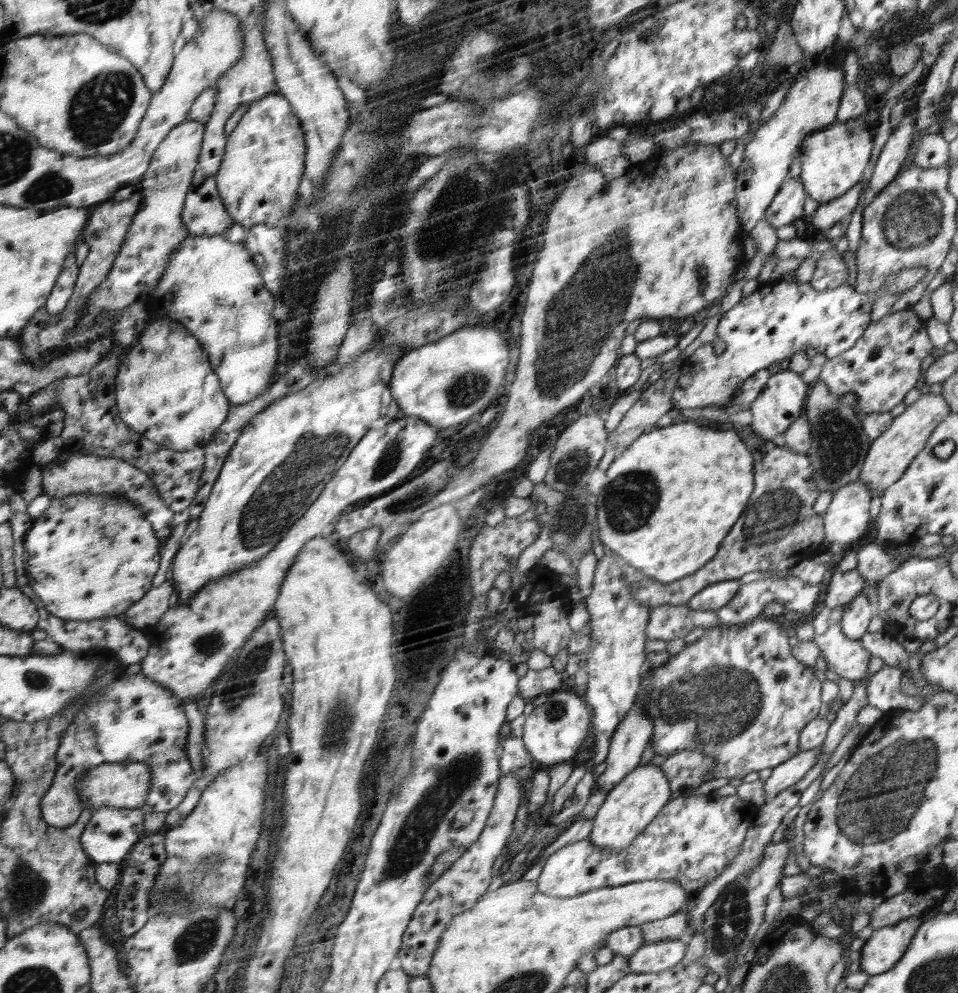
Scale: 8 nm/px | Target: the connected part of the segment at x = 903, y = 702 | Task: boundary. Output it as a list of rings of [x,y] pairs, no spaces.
[[[885,665],[869,678],[867,686],[868,704],[886,712],[891,709],[918,711],[926,700],[920,695],[910,696],[900,690],[903,670],[900,667]]]

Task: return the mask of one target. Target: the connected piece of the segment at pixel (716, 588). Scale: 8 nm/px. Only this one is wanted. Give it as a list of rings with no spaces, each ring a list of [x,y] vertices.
[[[736,579],[716,582],[714,585],[706,586],[706,589],[703,589],[701,593],[694,595],[687,605],[692,610],[716,611],[736,597],[740,586],[742,585]]]

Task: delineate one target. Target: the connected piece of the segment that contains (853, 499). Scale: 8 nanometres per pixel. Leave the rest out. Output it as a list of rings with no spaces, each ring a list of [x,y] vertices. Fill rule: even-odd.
[[[859,478],[833,494],[828,510],[823,514],[826,518],[826,542],[832,548],[839,549],[844,545],[850,545],[865,533],[868,523],[872,521],[869,517],[870,500],[871,490]]]

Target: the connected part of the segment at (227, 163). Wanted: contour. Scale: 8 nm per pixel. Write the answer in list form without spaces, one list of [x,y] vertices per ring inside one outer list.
[[[277,92],[248,105],[248,111],[242,117],[235,130],[229,136],[225,150],[222,170],[218,174],[218,188],[224,199],[228,212],[249,230],[257,224],[268,224],[274,227],[282,222],[282,216],[292,211],[298,198],[300,176],[304,172],[304,135],[292,104],[284,95]]]

